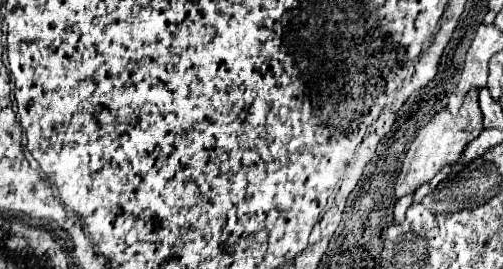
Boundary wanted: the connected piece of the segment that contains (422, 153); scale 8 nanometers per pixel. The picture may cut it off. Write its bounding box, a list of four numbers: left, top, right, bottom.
[395,87,483,199]

